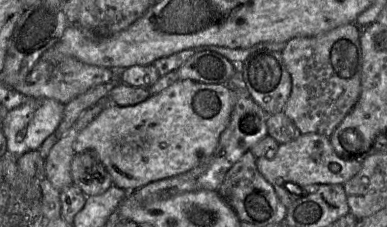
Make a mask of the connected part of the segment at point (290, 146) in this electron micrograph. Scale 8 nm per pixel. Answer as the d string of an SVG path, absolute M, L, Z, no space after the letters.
M308 133L299 134L294 140L281 144L275 156L268 159L265 156L257 158L257 168L263 177L274 187L280 201L287 208L302 194L306 194L310 189L323 184L342 184L344 185L361 169L362 160L345 159L340 157L334 150L328 137L323 135Z

